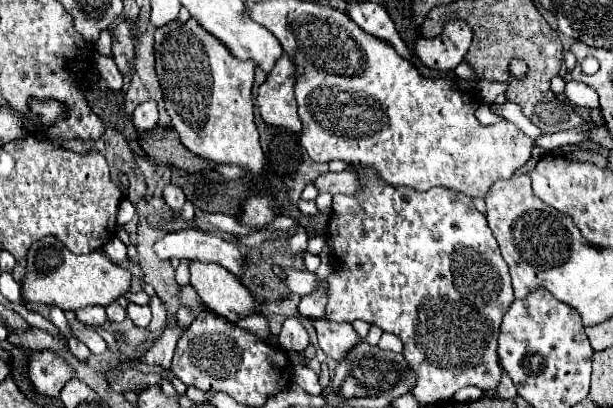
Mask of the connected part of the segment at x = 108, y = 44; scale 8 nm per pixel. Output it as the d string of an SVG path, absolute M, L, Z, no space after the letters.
M102 31L98 43L96 43L96 51L102 55L110 55L112 53L112 37L109 31Z

